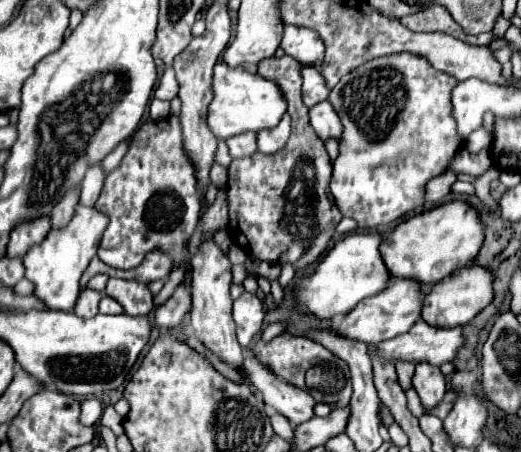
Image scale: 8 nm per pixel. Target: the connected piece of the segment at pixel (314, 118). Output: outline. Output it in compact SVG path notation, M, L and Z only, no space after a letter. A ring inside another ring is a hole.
M323 101L323 103L317 103L315 107L311 107L309 115L311 115L311 125L313 125L315 133L323 141L329 137L337 137L337 139L341 137L341 121L335 115L329 101Z

